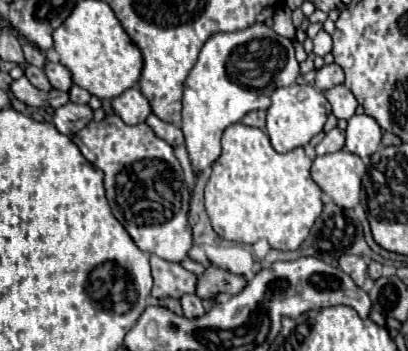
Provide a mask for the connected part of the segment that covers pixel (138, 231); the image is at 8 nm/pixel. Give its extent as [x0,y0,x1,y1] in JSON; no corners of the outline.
[73,114,193,262]

